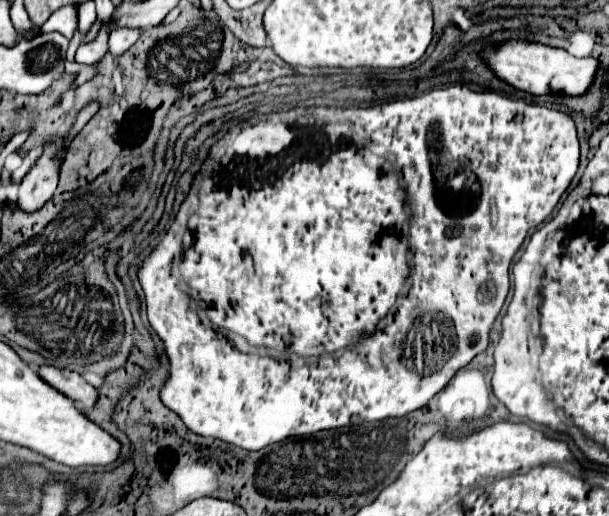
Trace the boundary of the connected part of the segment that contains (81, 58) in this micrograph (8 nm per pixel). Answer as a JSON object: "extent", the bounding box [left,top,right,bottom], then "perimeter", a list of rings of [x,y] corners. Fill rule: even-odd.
{"extent":[74,28,108,64],"perimeter":[[[102,28],[102,32],[98,34],[98,38],[90,44],[82,44],[76,50],[74,60],[78,64],[98,64],[102,60],[102,56],[108,52],[108,30]]]}

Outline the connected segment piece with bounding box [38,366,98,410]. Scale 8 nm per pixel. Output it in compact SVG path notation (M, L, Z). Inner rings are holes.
M40 366L38 374L46 384L56 388L60 394L64 394L74 402L80 402L82 408L92 410L98 398L96 388L88 384L78 372L72 372L68 368L56 368L56 366Z

